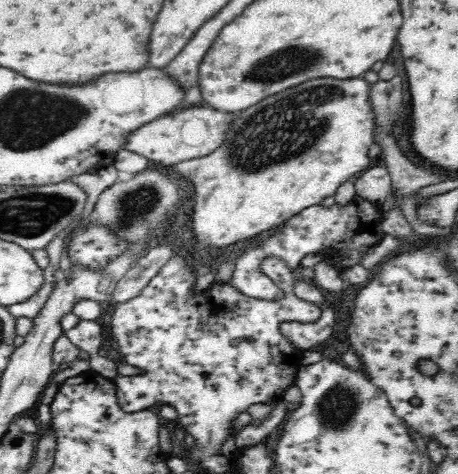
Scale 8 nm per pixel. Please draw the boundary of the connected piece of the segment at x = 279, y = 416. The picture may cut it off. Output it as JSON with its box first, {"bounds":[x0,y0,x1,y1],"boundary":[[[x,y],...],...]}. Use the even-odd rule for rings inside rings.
{"bounds":[235,400,290,449],"boundary":[[[281,400],[273,412],[262,424],[251,423],[245,426],[235,435],[235,445],[238,449],[249,448],[260,444],[267,435],[273,433],[273,429],[282,421],[285,410],[290,404]]]}

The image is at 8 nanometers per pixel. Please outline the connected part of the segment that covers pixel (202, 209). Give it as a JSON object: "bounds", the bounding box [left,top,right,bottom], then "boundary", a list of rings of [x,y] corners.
{"bounds":[170,77,376,250],"boundary":[[[363,77],[308,80],[236,112],[236,118],[214,152],[170,166],[176,174],[192,182],[192,230],[197,243],[208,250],[220,250],[252,240],[261,233],[280,230],[300,211],[320,205],[326,197],[334,197],[344,182],[372,167],[368,150],[374,143],[376,121],[370,108],[370,88],[371,84]]]}

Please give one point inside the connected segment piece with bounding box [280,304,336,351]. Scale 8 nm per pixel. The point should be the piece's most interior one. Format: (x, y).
(306, 335)

